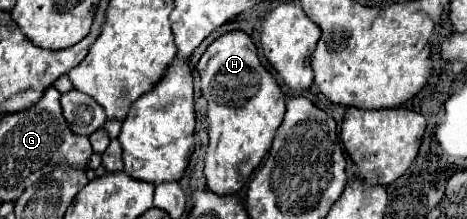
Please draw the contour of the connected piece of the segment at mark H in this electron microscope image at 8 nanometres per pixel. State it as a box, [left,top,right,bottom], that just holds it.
[198,32,286,194]

